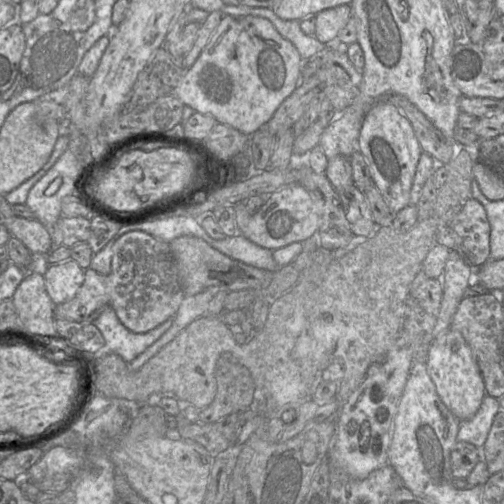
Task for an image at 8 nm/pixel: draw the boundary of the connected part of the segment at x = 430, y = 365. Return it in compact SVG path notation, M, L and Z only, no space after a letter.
M448 328L433 339L429 346L426 367L439 398L450 412L459 421L473 417L486 392L483 377L473 352L458 330Z

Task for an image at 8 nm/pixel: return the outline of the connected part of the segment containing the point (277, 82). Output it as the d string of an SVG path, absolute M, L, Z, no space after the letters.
M224 15L173 94L196 112L213 116L247 136L265 127L301 80L302 58L274 25L258 16Z

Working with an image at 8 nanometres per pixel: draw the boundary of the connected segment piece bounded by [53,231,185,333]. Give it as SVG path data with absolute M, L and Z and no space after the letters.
M131 231L120 237L114 244L110 273L101 275L90 268L86 269L83 284L75 297L68 302L55 305L53 314L55 319L93 324L101 310L105 306L110 306L122 325L129 331L147 333L173 318L184 297L169 243L142 231Z

